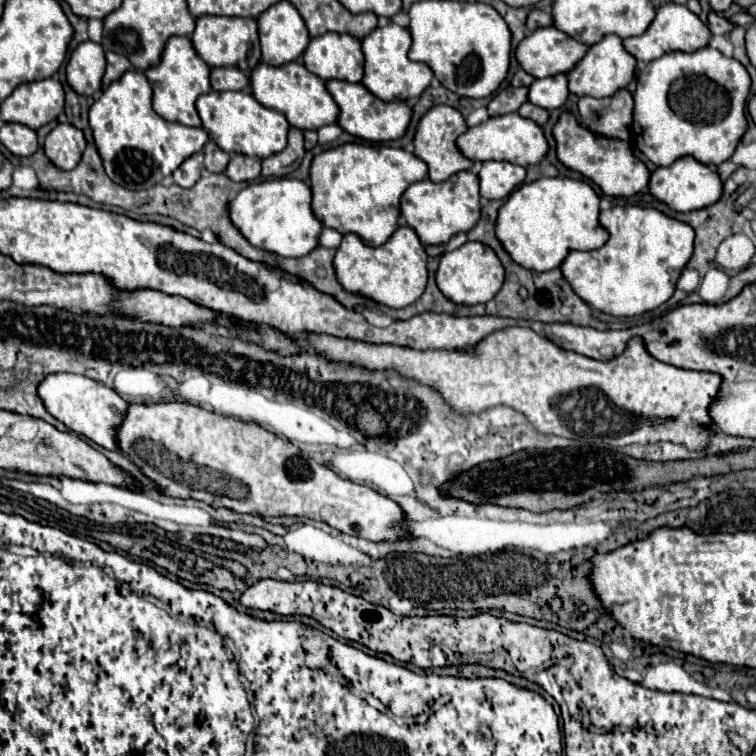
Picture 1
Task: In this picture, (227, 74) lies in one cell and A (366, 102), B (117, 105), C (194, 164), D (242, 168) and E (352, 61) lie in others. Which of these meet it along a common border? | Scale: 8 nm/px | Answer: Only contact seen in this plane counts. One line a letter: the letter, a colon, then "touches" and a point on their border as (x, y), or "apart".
A: apart
B: apart
C: apart
D: apart
E: apart

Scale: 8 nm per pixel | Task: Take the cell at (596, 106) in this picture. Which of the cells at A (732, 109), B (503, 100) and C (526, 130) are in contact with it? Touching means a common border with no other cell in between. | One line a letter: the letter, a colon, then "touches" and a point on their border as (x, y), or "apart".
A: touches (632, 117)
B: apart
C: apart

